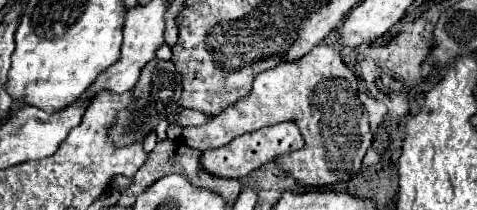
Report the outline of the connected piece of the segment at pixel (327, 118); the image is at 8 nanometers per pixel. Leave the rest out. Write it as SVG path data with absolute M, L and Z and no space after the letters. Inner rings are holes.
M316 45L300 61L284 63L268 69L254 79L252 93L236 105L224 109L208 123L184 127L180 139L192 149L216 149L238 135L254 133L262 127L294 121L304 137L304 147L274 159L278 169L294 177L304 187L328 187L348 181L360 171L362 159L372 145L368 113L358 99L356 75L340 59L340 49L334 45Z

